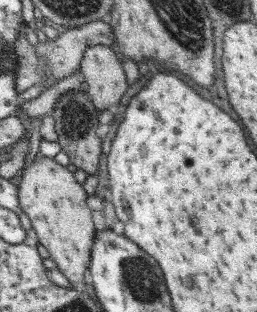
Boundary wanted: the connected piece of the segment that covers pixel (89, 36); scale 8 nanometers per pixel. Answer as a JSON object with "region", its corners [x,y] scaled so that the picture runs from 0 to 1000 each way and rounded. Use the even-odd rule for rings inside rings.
{"region":[[[342,71],[339,80],[300,83],[276,93],[237,93],[214,125],[148,138],[136,147],[113,141],[101,122],[78,122],[62,135],[62,167],[74,212],[66,215],[62,285],[66,301],[86,301],[132,269],[187,256],[183,276],[202,276],[226,253],[268,244],[284,228],[304,224],[319,173],[342,147],[366,141],[428,141],[436,135],[436,103],[405,71]]]}

